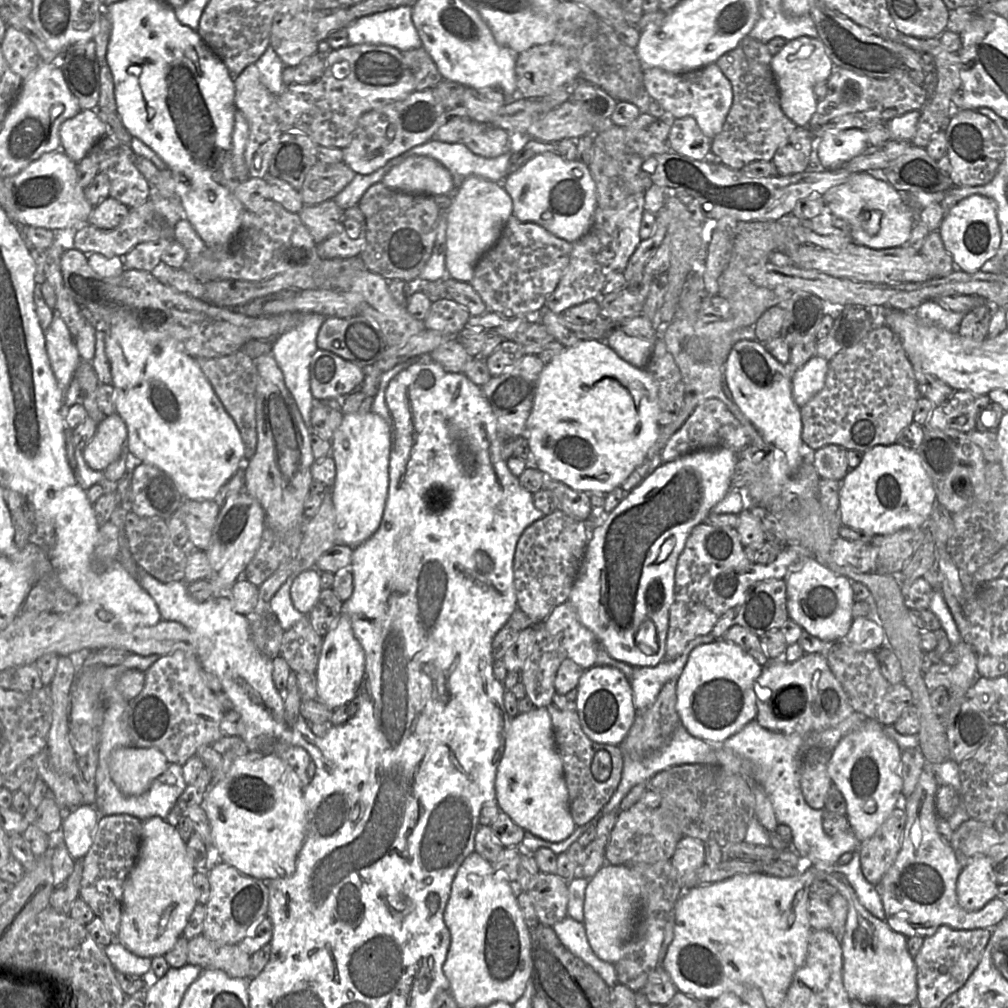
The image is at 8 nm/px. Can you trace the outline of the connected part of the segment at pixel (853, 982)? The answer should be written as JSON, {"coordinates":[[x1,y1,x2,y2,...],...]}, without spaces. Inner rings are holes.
{"coordinates":[[818,870,816,879,834,886,848,903,845,932,840,943,843,955,843,985,850,1000,880,1006,907,1005,917,1001,917,968,907,949,907,937,895,932,885,920,880,920,867,911,860,904,843,873]]}

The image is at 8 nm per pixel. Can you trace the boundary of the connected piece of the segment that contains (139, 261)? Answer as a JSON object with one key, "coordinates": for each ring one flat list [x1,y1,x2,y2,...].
{"coordinates":[[162,238,138,244,123,257,125,269,151,272,161,262,162,254,172,241]]}

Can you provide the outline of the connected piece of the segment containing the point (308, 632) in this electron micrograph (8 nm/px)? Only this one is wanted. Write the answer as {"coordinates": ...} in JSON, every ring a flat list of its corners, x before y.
{"coordinates":[[308,614,284,631,279,656,294,672,316,674,323,646,323,636,314,629]]}

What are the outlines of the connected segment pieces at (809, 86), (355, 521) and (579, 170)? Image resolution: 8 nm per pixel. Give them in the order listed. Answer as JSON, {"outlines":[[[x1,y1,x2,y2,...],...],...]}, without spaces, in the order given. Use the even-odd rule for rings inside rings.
{"outlines":[[[807,36,789,41,773,55,771,68,779,89,781,109,797,127,808,126,818,105,814,87,817,83,826,81,834,69,823,42,819,38]],[[372,411,343,415,342,422,334,433,330,453,336,466,335,483,331,490,336,511,337,544,345,544,354,549,368,540,379,528,388,497,391,448,391,428,384,418]],[[555,151,541,152,507,175,503,185,513,202,513,216,522,222,538,224,571,244,593,224,596,184,589,167,577,159,568,160]]]}

